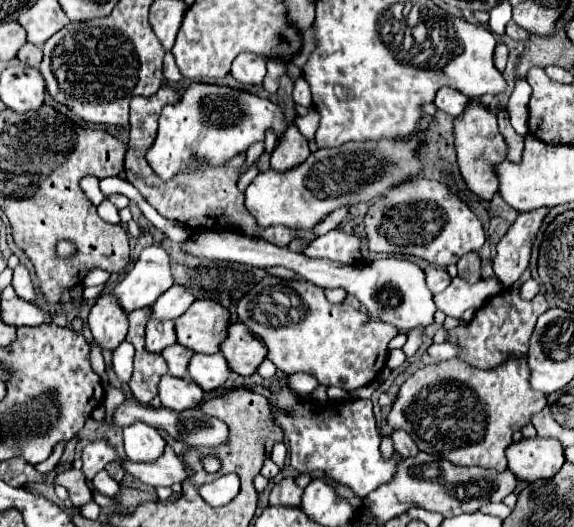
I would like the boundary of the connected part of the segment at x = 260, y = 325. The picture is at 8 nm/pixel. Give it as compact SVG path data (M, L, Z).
M263 278L261 280L261 290L251 292L243 296L237 304L237 316L241 322L245 322L257 336L263 338L263 342L269 348L269 360L281 370L283 374L295 374L295 372L305 372L311 374L319 380L323 386L339 386L347 392L353 392L361 386L371 384L381 370L387 364L387 344L399 334L395 326L389 326L385 322L369 318L365 312L355 310L353 306L341 302L341 304L331 304L323 288L313 286L311 282L299 282L299 280L279 280L279 278Z

